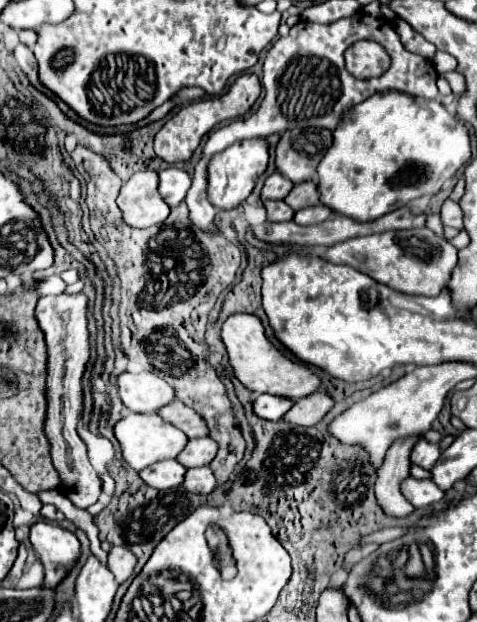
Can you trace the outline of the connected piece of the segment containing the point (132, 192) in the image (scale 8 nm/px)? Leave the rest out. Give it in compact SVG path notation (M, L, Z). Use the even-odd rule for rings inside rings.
M137 172L119 190L117 206L131 228L159 226L169 216L169 206L157 192L157 172Z

